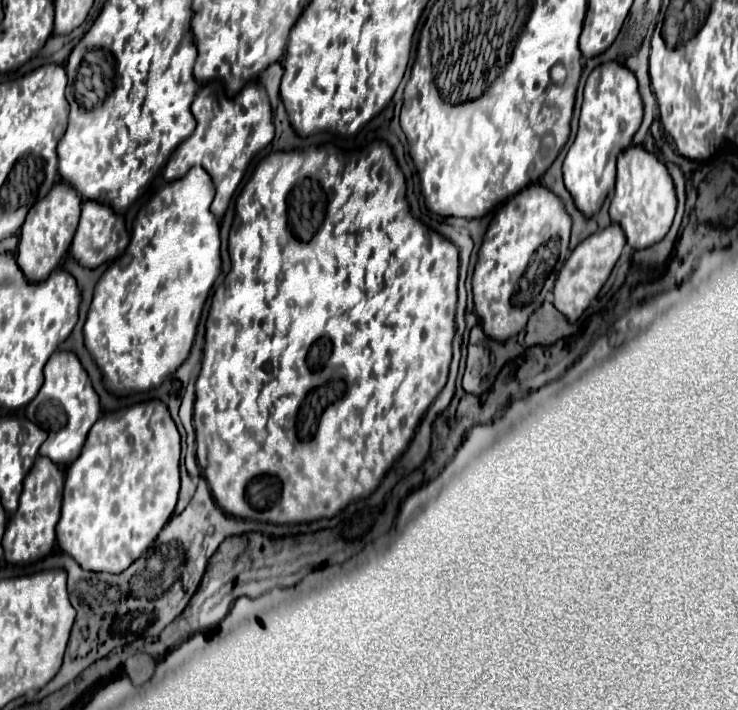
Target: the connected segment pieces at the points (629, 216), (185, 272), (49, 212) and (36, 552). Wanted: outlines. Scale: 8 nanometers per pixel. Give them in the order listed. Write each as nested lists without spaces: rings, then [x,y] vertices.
[[[632,146],[622,152],[618,158],[618,178],[610,204],[610,218],[612,222],[620,222],[628,244],[634,250],[642,250],[660,242],[668,234],[674,214],[676,192],[666,166],[642,146]]]
[[[194,166],[184,178],[166,184],[158,192],[162,206],[138,216],[124,256],[98,280],[84,324],[84,344],[98,364],[108,392],[128,396],[132,392],[158,388],[188,358],[204,302],[220,274],[220,228],[210,212],[214,192],[212,178],[202,166]]]
[[[58,182],[48,192],[48,196],[36,202],[36,206],[32,206],[32,210],[28,212],[26,222],[20,230],[20,244],[16,250],[16,264],[20,266],[28,282],[46,280],[50,272],[62,264],[62,258],[66,256],[78,226],[80,202],[82,200],[76,190],[72,190],[72,186],[68,186],[66,182]]]
[[[40,456],[24,480],[20,506],[16,514],[10,518],[4,540],[2,540],[6,562],[10,564],[38,562],[50,554],[50,550],[54,548],[54,540],[56,540],[54,528],[60,518],[62,488],[64,488],[64,474],[58,470],[58,466],[50,458]]]

